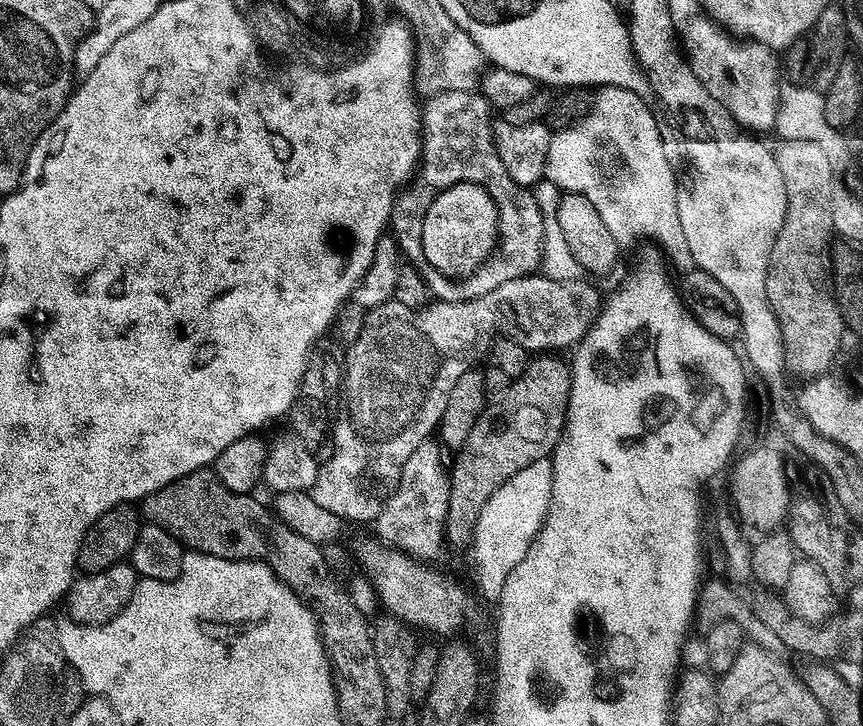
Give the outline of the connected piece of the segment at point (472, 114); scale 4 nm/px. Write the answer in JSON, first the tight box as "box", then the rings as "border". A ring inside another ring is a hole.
{"box":[390,90,544,302],"border":[[[446,90],[442,94],[434,94],[423,101],[420,109],[420,159],[415,180],[416,192],[423,200],[420,201],[412,192],[401,191],[394,200],[390,232],[395,236],[407,261],[415,264],[436,300],[466,302],[468,299],[476,299],[498,290],[498,286],[502,286],[502,282],[510,282],[510,278],[526,276],[540,268],[540,255],[544,249],[542,206],[527,187],[521,187],[508,176],[492,141],[493,119],[494,112],[487,98],[474,90]],[[455,183],[480,184],[488,192],[496,204],[497,226],[503,237],[503,260],[485,264],[479,275],[473,276],[472,280],[465,276],[457,280],[445,276],[428,264],[423,253],[425,202],[435,199],[437,193]]]}

